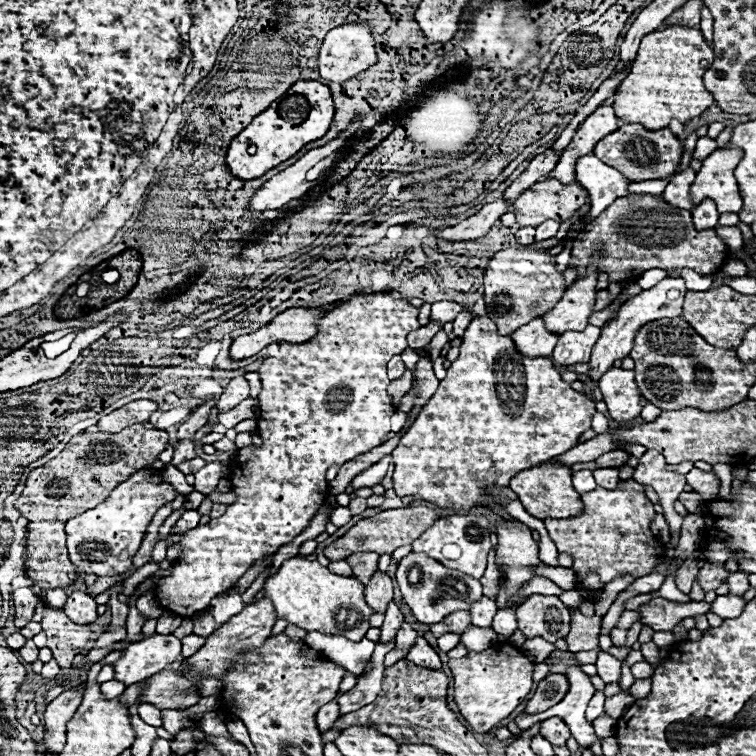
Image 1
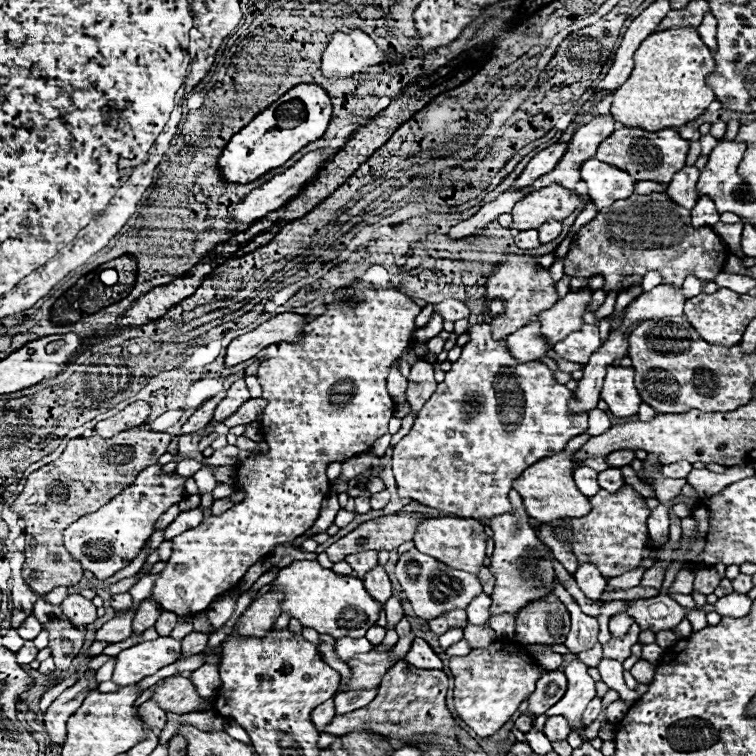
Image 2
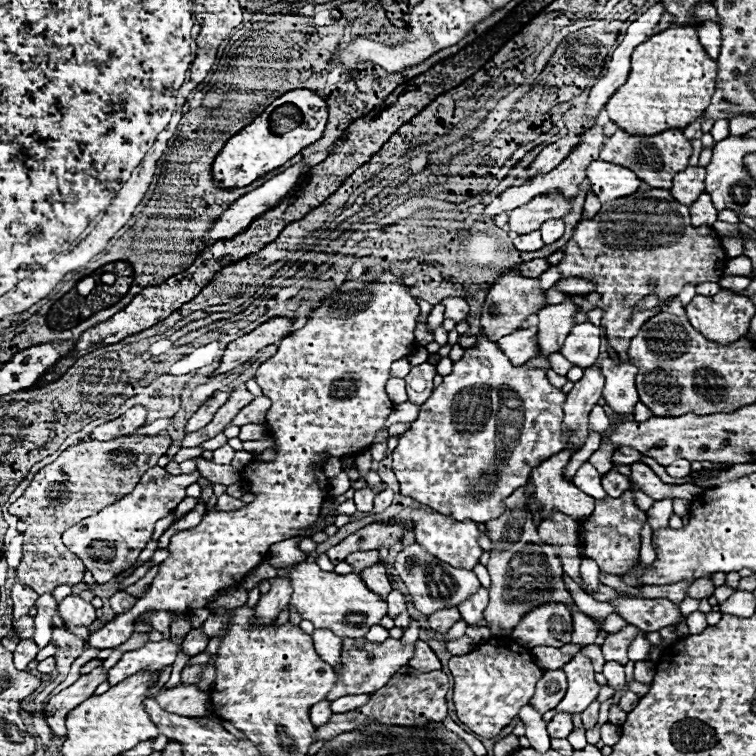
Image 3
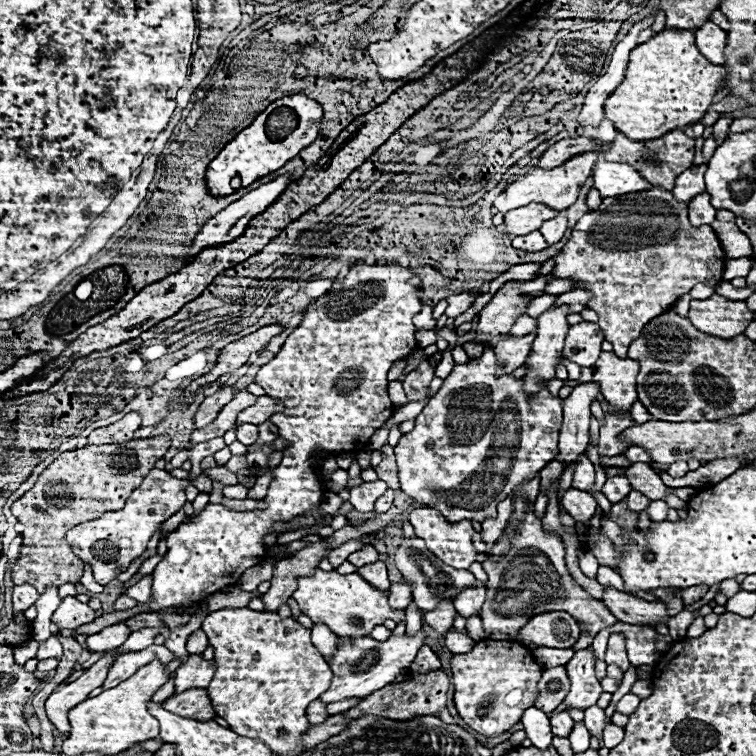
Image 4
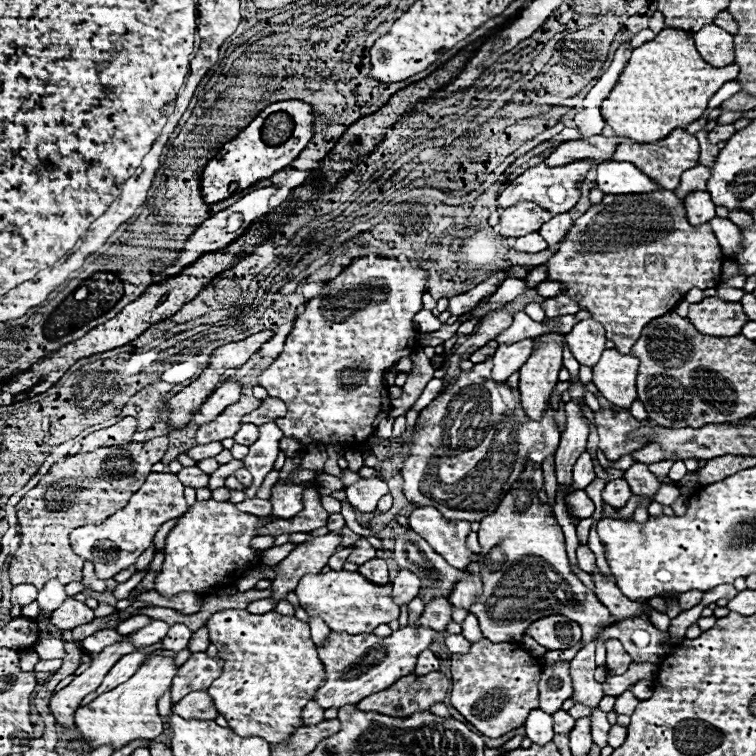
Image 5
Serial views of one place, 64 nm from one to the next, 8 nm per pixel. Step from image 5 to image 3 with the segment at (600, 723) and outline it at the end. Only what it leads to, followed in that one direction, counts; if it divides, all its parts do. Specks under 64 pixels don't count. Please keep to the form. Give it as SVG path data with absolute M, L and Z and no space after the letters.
M592 702L584 712L582 712L582 722L584 722L584 728L592 728L598 720L598 708L600 708L600 702Z

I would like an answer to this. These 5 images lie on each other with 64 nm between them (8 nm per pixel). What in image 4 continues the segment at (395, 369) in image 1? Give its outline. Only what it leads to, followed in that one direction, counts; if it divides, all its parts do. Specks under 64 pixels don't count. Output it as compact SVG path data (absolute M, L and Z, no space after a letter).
M400 380L388 382L388 394L390 394L392 404L396 404L396 406L400 406L400 404L406 402L406 394L404 394L404 388L402 388L402 382Z

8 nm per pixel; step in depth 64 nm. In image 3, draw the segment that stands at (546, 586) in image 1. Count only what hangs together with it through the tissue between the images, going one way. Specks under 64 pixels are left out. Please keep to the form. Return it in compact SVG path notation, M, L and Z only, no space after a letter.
M570 606L570 612L572 612L572 620L574 620L574 632L572 632L570 644L576 644L580 648L586 648L588 644L594 644L594 640L598 636L598 628L596 628L594 620L588 618L586 614L574 610L572 606Z

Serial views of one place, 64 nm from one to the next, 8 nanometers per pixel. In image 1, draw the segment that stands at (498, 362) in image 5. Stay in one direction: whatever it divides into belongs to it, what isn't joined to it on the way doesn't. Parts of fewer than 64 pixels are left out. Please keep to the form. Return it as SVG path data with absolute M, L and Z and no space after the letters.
M542 318L530 320L526 326L518 328L512 334L512 340L514 340L518 352L528 356L528 358L550 356L556 342L558 342L558 338L560 338L560 334L554 334L554 332L546 330Z

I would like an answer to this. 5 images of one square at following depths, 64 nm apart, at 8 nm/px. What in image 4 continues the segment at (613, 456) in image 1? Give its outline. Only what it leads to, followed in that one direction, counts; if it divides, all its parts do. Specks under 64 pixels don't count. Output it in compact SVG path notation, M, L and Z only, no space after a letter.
M630 446L630 448L626 448L626 454L624 454L626 458L628 458L628 462L650 462L650 456L642 450L642 448L638 448L638 446Z

